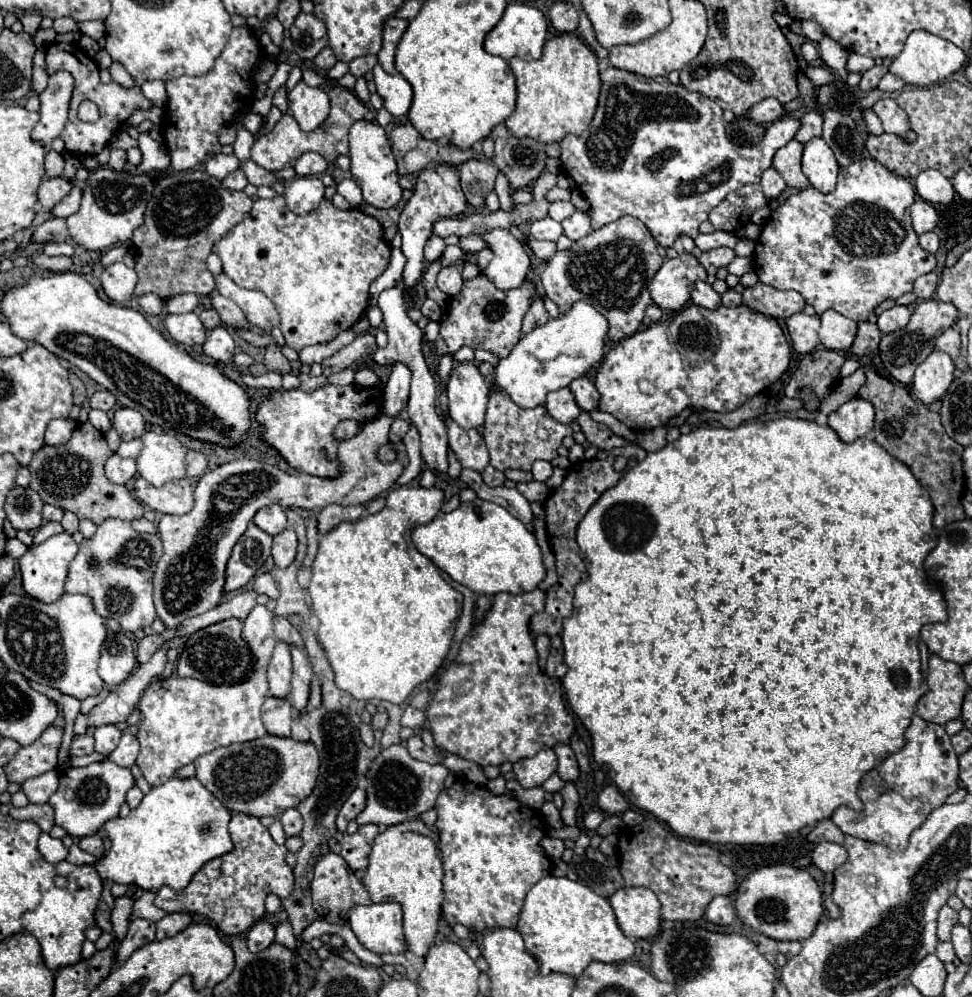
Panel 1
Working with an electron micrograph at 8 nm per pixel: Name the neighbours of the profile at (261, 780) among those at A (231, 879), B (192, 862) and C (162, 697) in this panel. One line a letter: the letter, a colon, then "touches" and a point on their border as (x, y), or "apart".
A: touches (247, 814)
B: touches (213, 794)
C: touches (228, 746)

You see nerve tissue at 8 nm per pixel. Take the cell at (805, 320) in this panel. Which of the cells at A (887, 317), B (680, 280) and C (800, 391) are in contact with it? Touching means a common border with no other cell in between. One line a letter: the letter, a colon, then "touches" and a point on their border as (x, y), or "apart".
A: apart
B: apart
C: touches (810, 352)

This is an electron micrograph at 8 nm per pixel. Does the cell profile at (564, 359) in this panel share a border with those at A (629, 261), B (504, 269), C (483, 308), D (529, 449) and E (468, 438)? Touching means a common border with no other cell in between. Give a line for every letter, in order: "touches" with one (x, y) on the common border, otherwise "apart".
A: touches (595, 310)
B: apart
C: touches (512, 348)
D: touches (513, 401)
E: apart

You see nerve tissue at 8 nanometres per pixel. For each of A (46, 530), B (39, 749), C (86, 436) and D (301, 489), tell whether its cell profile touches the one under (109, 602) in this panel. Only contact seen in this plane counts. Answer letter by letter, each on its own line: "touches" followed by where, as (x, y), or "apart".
A: apart
B: apart
C: touches (115, 518)
D: touches (153, 575)

